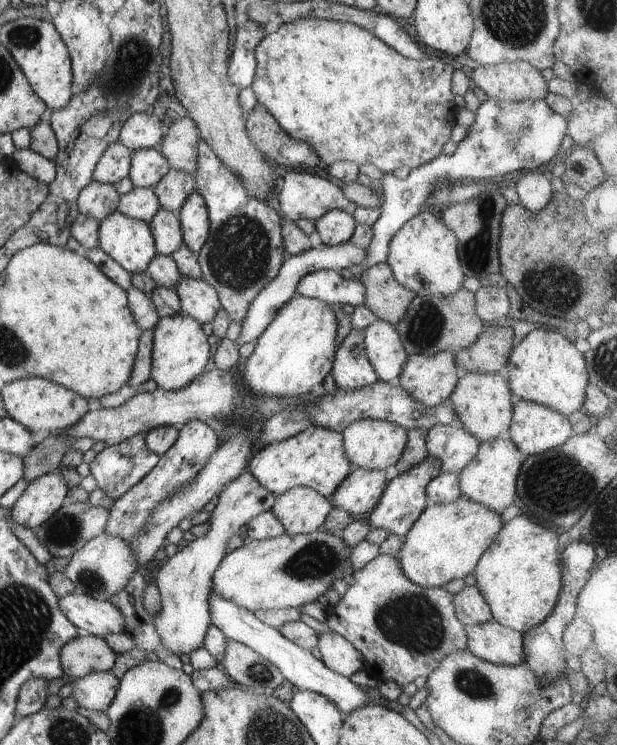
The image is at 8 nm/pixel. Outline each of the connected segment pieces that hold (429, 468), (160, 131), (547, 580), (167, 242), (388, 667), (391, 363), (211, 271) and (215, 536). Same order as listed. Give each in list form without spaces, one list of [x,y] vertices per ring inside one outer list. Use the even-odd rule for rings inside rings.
[[[426,456],[416,466],[412,466],[406,472],[389,479],[378,504],[366,515],[370,526],[372,528],[384,528],[391,535],[396,535],[403,539],[428,506],[426,485],[437,476],[440,476],[440,473],[442,473],[440,460],[436,460],[434,456]]]
[[[146,112],[132,114],[120,130],[119,141],[134,153],[144,148],[156,148],[164,138],[167,123],[160,121],[158,116],[148,116]]]
[[[527,514],[504,523],[496,540],[472,570],[494,621],[523,635],[552,614],[562,590],[561,551],[558,531],[541,525]]]
[[[161,208],[148,224],[158,254],[171,256],[183,245],[178,210],[170,212],[170,210]]]
[[[378,555],[364,568],[352,573],[349,588],[339,602],[327,611],[326,628],[349,640],[365,660],[365,671],[379,682],[396,682],[400,687],[412,683],[418,676],[428,678],[442,658],[467,648],[465,625],[458,620],[453,594],[444,587],[426,587],[414,584],[402,570],[399,558]]]
[[[376,319],[364,329],[364,344],[378,380],[398,386],[408,354],[395,325]]]
[[[207,142],[198,143],[198,163],[194,173],[196,190],[204,198],[209,214],[210,232],[200,252],[202,279],[216,292],[221,308],[234,322],[246,320],[250,302],[270,284],[285,261],[280,215],[267,202],[250,196],[240,178],[224,166]]]
[[[248,468],[236,480],[227,484],[220,494],[218,503],[210,515],[210,530],[206,536],[197,537],[179,550],[162,566],[156,574],[162,608],[160,614],[152,616],[154,628],[162,638],[162,648],[172,651],[176,656],[190,656],[194,650],[203,647],[203,638],[211,624],[208,596],[213,588],[213,574],[228,552],[228,540],[262,512],[270,511],[276,498],[254,478]]]

